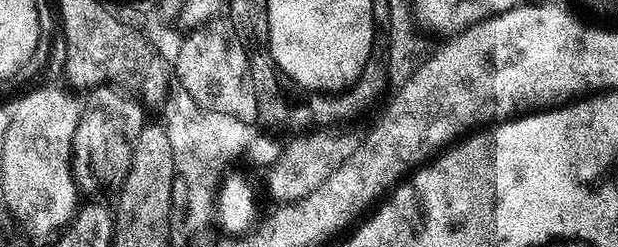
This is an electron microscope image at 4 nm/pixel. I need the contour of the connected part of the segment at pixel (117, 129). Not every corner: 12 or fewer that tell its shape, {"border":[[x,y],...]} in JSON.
{"border":[[100,84],[82,101],[75,183],[121,186],[144,105]]}

